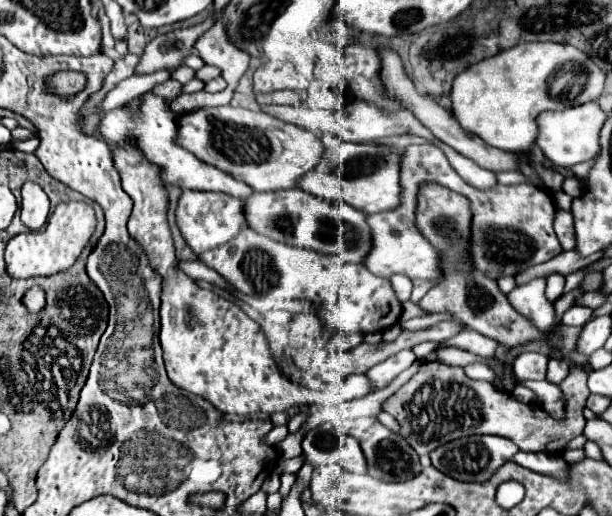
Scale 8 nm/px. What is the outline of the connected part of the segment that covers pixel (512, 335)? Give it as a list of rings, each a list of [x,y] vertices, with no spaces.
[[[423,183],[419,187],[419,193],[417,193],[417,209],[415,209],[415,227],[421,231],[421,235],[439,251],[439,261],[441,261],[441,271],[443,271],[443,281],[439,281],[435,287],[429,289],[429,293],[421,299],[421,307],[429,313],[453,313],[461,323],[465,323],[467,327],[499,341],[501,345],[507,345],[507,347],[515,347],[515,345],[521,345],[525,341],[533,341],[533,339],[539,339],[541,337],[541,331],[529,321],[525,319],[523,315],[519,315],[511,303],[507,301],[507,295],[501,293],[499,285],[495,279],[491,279],[487,273],[479,271],[473,263],[473,255],[471,255],[471,201],[461,195],[461,193],[455,193],[447,187],[441,187],[437,183]]]

